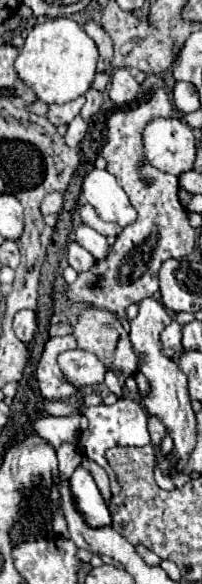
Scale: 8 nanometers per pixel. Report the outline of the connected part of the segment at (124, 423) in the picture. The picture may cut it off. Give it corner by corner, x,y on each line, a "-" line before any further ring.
119,399
115,405
97,405
83,409
83,415
89,419
89,427
79,437
79,447
87,459
93,459
99,467
103,467
111,479
111,493
119,493
117,479
113,475
113,469
105,461
105,451
109,447
145,447
149,445
149,431
147,431
147,413
141,403
131,399

